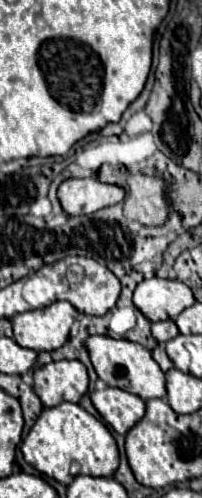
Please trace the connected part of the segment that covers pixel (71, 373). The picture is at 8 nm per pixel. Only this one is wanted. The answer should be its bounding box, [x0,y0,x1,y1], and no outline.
[34,360,88,408]

